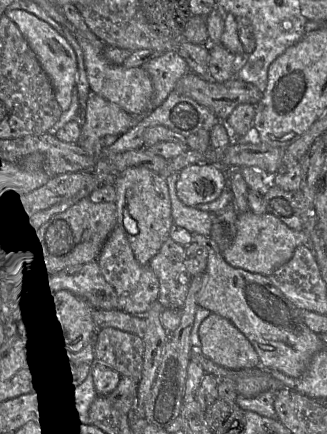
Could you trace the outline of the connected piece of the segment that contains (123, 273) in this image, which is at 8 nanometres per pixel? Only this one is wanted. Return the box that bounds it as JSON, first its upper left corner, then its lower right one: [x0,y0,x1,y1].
[97,227,159,315]

